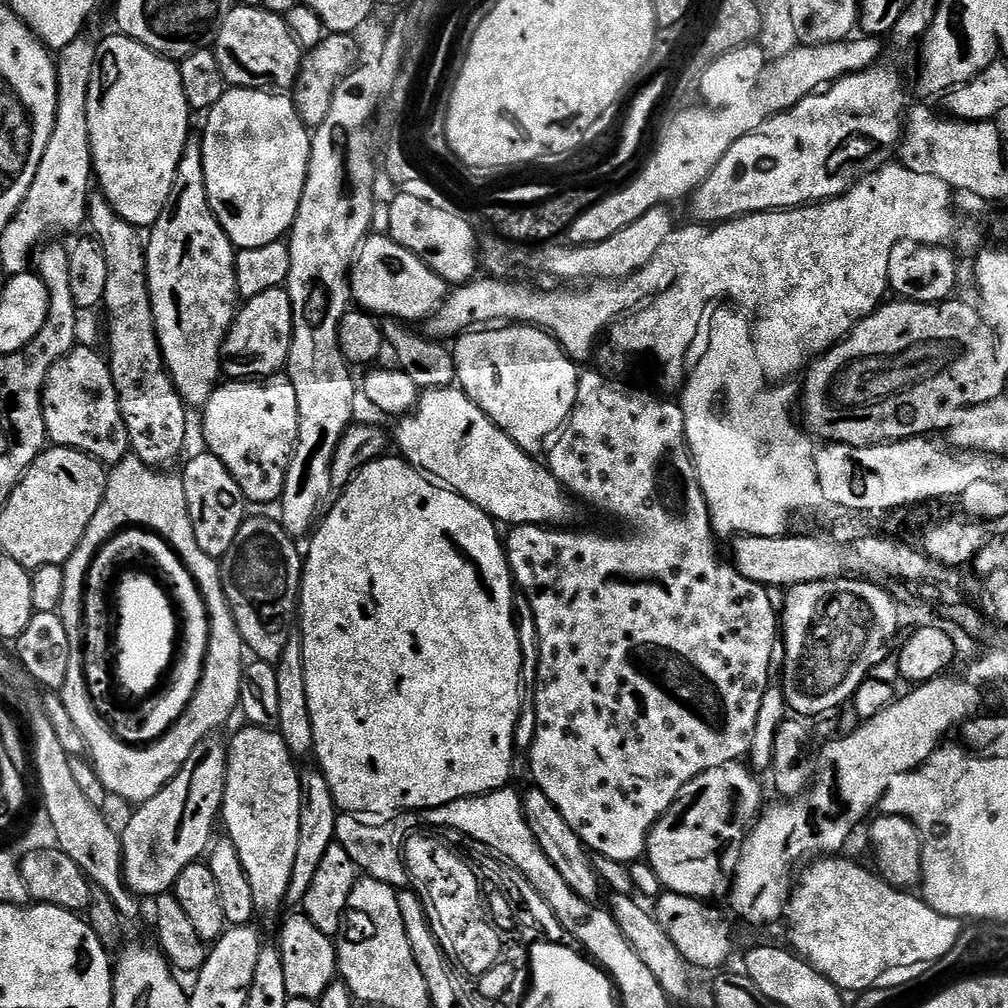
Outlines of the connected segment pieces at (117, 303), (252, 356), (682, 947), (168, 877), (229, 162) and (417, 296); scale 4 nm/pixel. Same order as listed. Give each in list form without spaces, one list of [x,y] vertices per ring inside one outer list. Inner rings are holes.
[[[96,194],[88,201],[87,227],[92,227],[91,235],[106,250],[108,278],[106,294],[102,305],[108,311],[108,352],[106,359],[112,371],[114,390],[118,394],[118,402],[122,410],[122,418],[126,422],[128,443],[131,455],[137,456],[146,466],[157,470],[171,469],[171,464],[184,452],[184,443],[188,440],[188,412],[184,399],[180,396],[176,383],[168,372],[164,355],[160,349],[158,330],[154,322],[154,310],[148,285],[148,253],[146,240],[141,229],[126,222],[110,206],[103,194]]]
[[[281,286],[274,290],[266,290],[266,294],[258,294],[236,313],[236,321],[224,342],[223,355],[226,359],[222,364],[223,371],[227,375],[229,372],[232,375],[229,377],[236,380],[277,375],[288,363],[293,330],[294,310],[287,287]]]
[[[665,891],[663,895],[664,897],[657,902],[656,908],[654,907],[654,915],[662,926],[662,930],[666,930],[670,942],[674,942],[674,946],[678,946],[678,954],[682,954],[682,958],[693,969],[723,969],[727,965],[724,963],[732,956],[732,928],[728,925],[727,918],[718,909],[711,908],[711,903],[700,900],[697,896],[687,896],[686,894],[678,894],[677,892],[670,891]]]
[[[213,734],[198,742],[176,777],[154,798],[139,805],[124,832],[122,828],[124,883],[137,897],[171,893],[182,872],[209,851],[214,840],[212,823],[217,823],[224,807],[228,769],[228,745],[220,738]]]
[[[229,87],[207,113],[206,120],[208,125],[202,135],[206,190],[212,213],[218,218],[222,230],[226,230],[230,242],[240,250],[264,248],[283,241],[296,221],[312,158],[313,133],[299,116],[293,97],[272,90]]]
[[[369,235],[360,245],[350,273],[353,301],[363,311],[377,318],[401,322],[427,322],[445,304],[450,285],[426,264],[418,254],[398,246],[389,235]]]

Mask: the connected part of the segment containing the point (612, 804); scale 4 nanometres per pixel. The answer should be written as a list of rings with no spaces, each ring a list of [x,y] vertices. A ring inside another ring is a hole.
[[[584,370],[584,371],[581,371],[581,372],[580,372],[580,381],[579,381],[579,382],[578,382],[578,394],[577,394],[577,395],[576,395],[576,406],[575,406],[575,408],[574,408],[574,409],[572,409],[572,414],[571,414],[571,416],[570,416],[570,417],[569,417],[569,420],[568,420],[568,422],[567,422],[567,423],[566,423],[566,424],[565,424],[565,425],[564,425],[564,427],[563,427],[563,429],[562,429],[562,431],[561,431],[561,432],[560,432],[560,433],[559,433],[559,435],[557,435],[557,436],[556,436],[556,437],[555,437],[555,440],[554,440],[554,443],[553,443],[553,444],[552,444],[552,445],[551,445],[551,447],[549,447],[549,448],[548,448],[548,449],[547,449],[547,452],[548,452],[548,451],[549,451],[549,452],[548,452],[548,460],[547,460],[547,459],[546,459],[546,467],[547,467],[547,468],[549,468],[549,469],[550,469],[550,470],[551,470],[551,471],[552,471],[552,473],[553,473],[553,474],[554,474],[554,478],[555,478],[555,479],[556,479],[556,480],[558,480],[558,481],[561,481],[561,482],[569,482],[569,481],[568,481],[568,480],[616,480],[616,484],[592,484],[592,485],[590,485],[590,486],[589,486],[589,488],[584,488],[584,489],[582,489],[582,490],[581,490],[581,492],[580,492],[580,496],[581,496],[581,498],[582,498],[582,499],[584,499],[584,500],[589,500],[589,502],[590,502],[590,503],[592,503],[592,504],[593,504],[593,506],[594,506],[594,507],[596,507],[596,508],[597,508],[597,510],[598,510],[598,511],[600,511],[600,512],[609,512],[609,514],[610,514],[610,515],[612,515],[612,516],[613,516],[613,518],[614,518],[614,519],[616,519],[616,520],[621,520],[621,522],[622,522],[622,523],[624,523],[624,524],[625,524],[625,526],[626,526],[626,527],[628,527],[628,528],[632,528],[632,536],[603,536],[603,534],[602,534],[602,533],[600,533],[600,532],[564,532],[564,531],[568,531],[568,530],[561,530],[561,529],[560,529],[560,528],[559,528],[559,527],[556,527],[556,526],[541,526],[541,525],[539,525],[539,524],[521,524],[521,525],[519,525],[519,526],[516,526],[516,527],[513,527],[513,528],[512,528],[512,529],[511,529],[511,531],[509,531],[509,532],[512,532],[512,533],[510,533],[510,534],[509,534],[509,536],[506,536],[506,555],[507,555],[507,558],[508,558],[508,567],[509,567],[509,568],[511,568],[511,570],[512,570],[512,578],[513,578],[513,581],[514,581],[514,584],[515,584],[515,587],[516,587],[516,588],[517,588],[517,589],[519,589],[519,591],[520,591],[520,588],[521,588],[521,590],[522,590],[522,591],[524,591],[524,592],[521,592],[521,593],[522,593],[522,596],[523,596],[523,599],[525,599],[525,600],[527,600],[527,602],[528,602],[528,604],[529,604],[529,606],[530,606],[530,607],[532,607],[532,613],[533,613],[533,614],[534,614],[534,622],[535,622],[535,623],[536,623],[536,633],[537,633],[537,634],[538,634],[538,650],[539,650],[539,651],[540,651],[540,657],[539,657],[539,658],[538,658],[538,678],[537,678],[537,688],[536,688],[536,710],[537,710],[537,732],[536,732],[536,736],[535,736],[535,738],[534,738],[534,739],[533,739],[533,740],[532,740],[532,746],[531,746],[531,749],[530,749],[530,755],[532,755],[532,776],[533,776],[533,778],[534,778],[534,779],[536,779],[536,780],[533,780],[533,781],[534,781],[534,784],[535,784],[535,787],[538,787],[538,788],[540,788],[540,789],[541,789],[541,790],[542,790],[542,794],[546,794],[546,798],[550,798],[550,802],[554,802],[554,806],[558,806],[558,814],[562,814],[562,818],[566,818],[566,822],[567,822],[567,823],[568,823],[568,825],[569,825],[569,826],[570,826],[570,830],[574,830],[574,834],[578,834],[578,838],[579,838],[579,839],[580,839],[580,841],[581,841],[581,842],[582,842],[582,843],[584,843],[584,846],[585,846],[585,848],[587,848],[587,849],[589,849],[589,850],[591,850],[591,851],[592,851],[592,852],[593,852],[593,853],[595,853],[595,855],[597,855],[597,856],[605,856],[605,857],[606,857],[606,858],[614,858],[614,862],[618,862],[618,863],[619,863],[619,864],[627,864],[627,865],[629,865],[629,866],[632,866],[632,865],[635,865],[635,864],[634,864],[634,862],[635,862],[635,860],[636,860],[636,859],[638,859],[638,858],[639,858],[639,856],[640,856],[640,859],[641,859],[641,857],[643,857],[643,856],[644,856],[644,855],[645,855],[645,853],[647,853],[647,850],[648,850],[648,835],[650,835],[650,834],[651,834],[651,832],[652,832],[652,828],[653,828],[653,827],[654,827],[654,825],[656,825],[656,824],[657,824],[657,822],[658,822],[658,821],[660,821],[660,817],[662,817],[662,816],[664,816],[664,815],[666,815],[666,813],[668,813],[668,811],[670,811],[670,810],[671,810],[671,808],[672,808],[672,804],[673,804],[673,803],[674,803],[674,802],[675,802],[675,801],[676,801],[676,800],[677,800],[677,799],[678,799],[678,798],[679,798],[679,796],[680,796],[680,791],[681,791],[681,790],[683,790],[683,788],[684,788],[684,787],[685,787],[685,786],[687,786],[687,784],[689,784],[689,783],[690,783],[690,781],[691,781],[691,780],[693,780],[693,779],[694,779],[694,778],[698,778],[698,776],[699,776],[699,775],[700,775],[700,774],[702,774],[702,773],[703,773],[703,772],[705,772],[705,771],[706,771],[706,770],[714,770],[714,769],[715,769],[715,768],[717,768],[717,767],[718,767],[718,766],[726,766],[726,765],[727,765],[727,764],[735,764],[735,763],[737,763],[737,762],[740,762],[740,761],[743,761],[743,760],[744,760],[744,759],[745,759],[745,757],[747,757],[747,756],[748,756],[748,755],[749,755],[749,753],[750,753],[750,752],[751,752],[751,751],[752,751],[752,748],[753,748],[753,741],[754,741],[754,737],[755,737],[755,734],[756,734],[756,723],[757,723],[757,722],[758,722],[758,714],[759,714],[759,710],[760,710],[760,709],[762,709],[762,700],[763,700],[763,696],[764,696],[764,695],[765,695],[765,694],[767,694],[767,690],[768,690],[768,687],[769,687],[769,685],[770,685],[770,679],[768,679],[768,675],[770,675],[770,674],[771,674],[771,672],[772,672],[772,647],[774,647],[774,646],[775,646],[775,644],[776,644],[776,647],[777,647],[777,644],[778,644],[778,608],[777,608],[777,605],[776,605],[776,608],[775,608],[775,606],[774,606],[774,605],[772,605],[772,600],[771,600],[771,598],[770,598],[770,597],[768,597],[768,595],[770,595],[770,592],[769,592],[769,589],[768,589],[768,588],[767,588],[767,587],[765,587],[765,585],[762,585],[762,584],[755,584],[755,583],[754,583],[754,582],[750,582],[750,578],[746,578],[746,577],[745,577],[745,576],[744,576],[744,575],[742,575],[742,573],[741,573],[741,572],[740,572],[740,571],[739,571],[739,570],[737,570],[737,569],[736,569],[736,566],[735,566],[735,563],[732,563],[732,562],[728,562],[728,564],[723,564],[723,562],[722,562],[722,561],[720,561],[720,560],[719,560],[719,556],[720,556],[720,548],[719,548],[719,546],[718,546],[718,545],[716,545],[716,540],[717,540],[717,541],[718,541],[718,533],[716,533],[716,531],[715,531],[715,530],[714,530],[714,529],[713,529],[713,528],[712,528],[712,515],[710,515],[710,514],[709,514],[709,513],[708,513],[708,503],[707,503],[707,502],[706,502],[706,498],[705,498],[705,497],[704,497],[704,495],[703,495],[703,494],[702,494],[702,486],[701,486],[701,485],[700,485],[700,480],[699,480],[699,478],[698,478],[698,477],[696,477],[696,467],[695,467],[695,466],[694,466],[694,462],[693,462],[693,461],[692,461],[692,454],[691,454],[691,452],[689,452],[689,451],[688,451],[688,439],[687,439],[687,438],[686,438],[686,422],[685,422],[685,421],[684,421],[684,409],[683,409],[683,407],[681,407],[681,405],[680,405],[680,404],[679,404],[679,403],[677,403],[677,401],[676,401],[676,404],[675,404],[675,402],[674,402],[674,401],[672,401],[672,400],[675,400],[675,399],[672,399],[672,398],[661,398],[661,397],[660,397],[660,396],[659,396],[659,395],[657,395],[657,393],[656,393],[656,392],[655,392],[655,391],[652,391],[652,392],[628,392],[628,388],[627,388],[627,386],[626,386],[626,385],[624,385],[624,384],[623,384],[623,382],[622,382],[622,381],[620,381],[620,380],[607,380],[607,378],[606,378],[606,377],[604,377],[604,376],[603,376],[603,374],[602,374],[602,373],[600,373],[600,372],[586,372],[586,370]]]

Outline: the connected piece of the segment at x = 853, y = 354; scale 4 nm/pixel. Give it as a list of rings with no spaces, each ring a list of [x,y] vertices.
[[[949,298],[943,304],[915,304],[909,300],[897,299],[896,304],[881,303],[880,307],[871,312],[865,320],[859,320],[839,344],[833,344],[811,365],[812,373],[809,374],[808,381],[804,384],[804,392],[802,388],[805,420],[803,423],[807,431],[813,437],[821,436],[824,442],[869,448],[872,444],[891,444],[894,440],[911,440],[913,436],[927,437],[929,434],[936,434],[939,428],[947,429],[961,412],[977,408],[981,404],[997,400],[1005,395],[1006,388],[1000,383],[1004,376],[1002,372],[1004,368],[996,353],[996,335],[992,333],[992,327],[984,319],[979,307],[971,308],[970,305],[963,304],[962,301],[956,299]]]

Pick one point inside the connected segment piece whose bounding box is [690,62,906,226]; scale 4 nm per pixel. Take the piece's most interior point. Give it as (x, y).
(819, 149)

